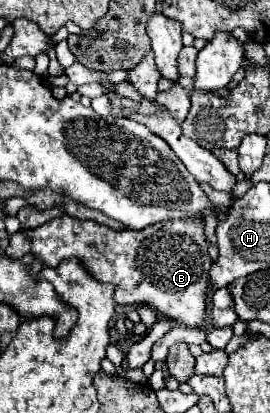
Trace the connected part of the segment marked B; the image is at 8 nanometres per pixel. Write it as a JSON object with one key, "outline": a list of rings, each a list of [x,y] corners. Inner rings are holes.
{"outline":[[[65,214],[65,216],[61,216],[61,218],[53,218],[53,220],[45,222],[45,224],[37,226],[37,228],[33,228],[33,230],[19,230],[19,232],[23,232],[25,236],[29,236],[29,240],[31,240],[31,254],[35,256],[35,260],[41,260],[43,266],[53,268],[53,266],[57,266],[61,260],[79,258],[79,260],[85,264],[85,268],[91,268],[91,274],[93,274],[97,280],[115,284],[115,286],[117,286],[117,290],[115,290],[115,300],[117,300],[117,304],[145,304],[145,306],[151,306],[151,308],[155,308],[161,316],[165,316],[165,318],[169,318],[169,320],[173,320],[173,322],[177,322],[177,324],[183,324],[183,326],[187,326],[187,328],[203,328],[205,322],[207,322],[207,292],[209,292],[209,268],[211,268],[211,260],[209,260],[209,254],[207,254],[209,244],[207,244],[205,234],[203,234],[203,220],[193,220],[193,224],[181,222],[181,220],[171,220],[171,222],[153,224],[153,226],[147,226],[147,228],[143,228],[143,230],[133,232],[133,230],[111,230],[109,226],[101,226],[101,224],[93,222],[93,220],[77,220],[77,218],[71,218],[71,216]]]}

